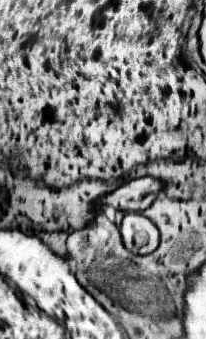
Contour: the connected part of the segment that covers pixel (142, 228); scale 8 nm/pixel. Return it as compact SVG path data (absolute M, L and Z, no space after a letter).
M127 213L123 217L123 223L119 227L123 245L137 255L147 255L153 249L157 249L159 233L157 227L141 213Z

